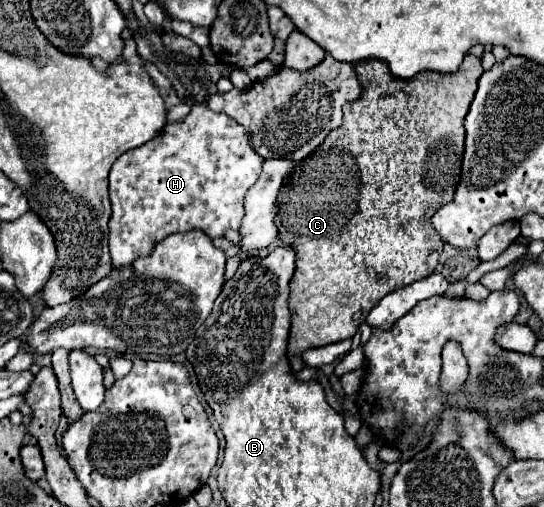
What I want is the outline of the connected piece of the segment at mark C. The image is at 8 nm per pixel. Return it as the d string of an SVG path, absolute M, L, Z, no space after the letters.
M466 54L464 62L460 64L460 68L454 74L438 74L438 72L420 72L410 80L400 80L396 76L390 74L388 64L382 60L364 60L358 62L354 66L356 76L360 80L362 86L362 96L354 102L348 102L344 108L344 122L340 128L332 130L328 134L328 138L322 142L322 146L318 146L318 150L314 152L314 156L310 154L308 158L304 158L302 162L296 164L294 172L286 178L282 190L280 190L280 210L278 210L278 230L280 230L280 238L282 242L290 242L290 246L296 252L296 272L294 278L290 282L290 310L292 310L292 330L290 330L290 340L288 340L288 358L292 364L294 372L300 372L306 364L302 354L310 348L320 348L320 346L328 346L346 338L352 338L358 330L358 326L366 320L368 312L390 292L408 286L420 278L426 278L434 272L434 268L438 266L438 258L440 258L440 250L444 246L442 238L438 236L438 232L432 228L430 224L430 216L442 208L444 204L448 204L454 196L454 190L460 182L460 162L462 162L462 152L464 152L464 126L462 120L470 108L470 102L474 98L476 86L478 86L478 78L482 76L482 64L480 58Z

